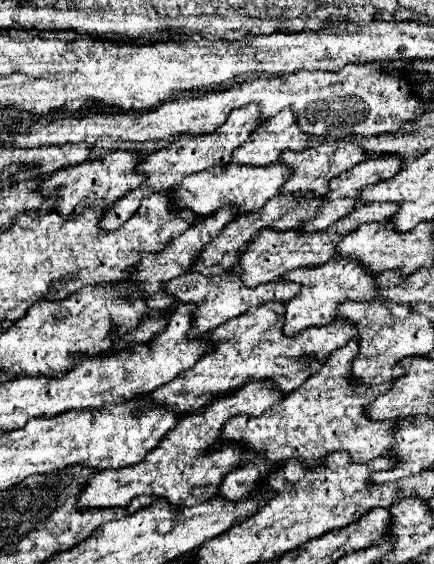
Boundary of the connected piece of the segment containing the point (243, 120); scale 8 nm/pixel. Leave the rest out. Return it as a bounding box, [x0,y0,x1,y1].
[137,108,261,192]

